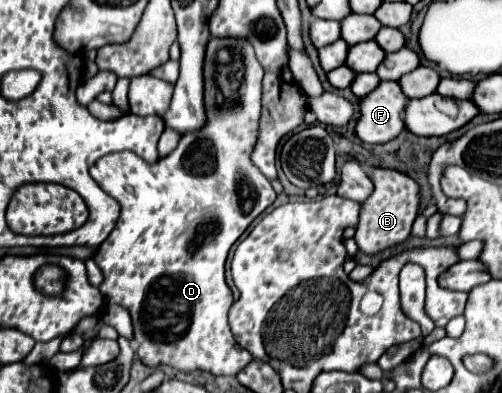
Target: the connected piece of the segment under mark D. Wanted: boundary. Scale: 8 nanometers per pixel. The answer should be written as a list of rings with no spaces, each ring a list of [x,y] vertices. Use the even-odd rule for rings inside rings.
[[[211,37],[203,65],[207,125],[195,133],[181,135],[175,151],[151,165],[135,153],[111,153],[101,157],[89,169],[95,183],[121,205],[121,217],[115,229],[95,253],[95,263],[105,277],[99,289],[107,305],[117,303],[129,309],[135,327],[137,357],[149,367],[167,363],[179,371],[203,369],[213,375],[237,375],[249,361],[253,361],[251,353],[237,345],[229,329],[227,313],[233,305],[233,293],[227,287],[223,273],[231,245],[277,197],[271,181],[251,165],[251,149],[255,147],[259,131],[261,81],[263,67],[251,49],[251,43],[235,37]],[[231,87],[239,89],[239,105],[235,107],[225,105],[225,95],[229,95]]]

